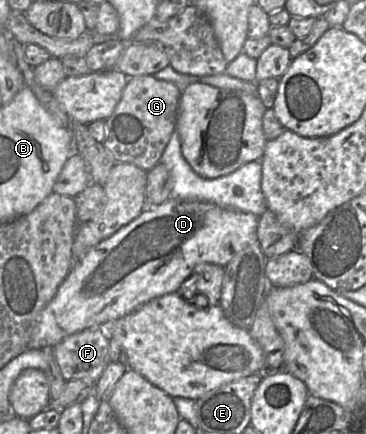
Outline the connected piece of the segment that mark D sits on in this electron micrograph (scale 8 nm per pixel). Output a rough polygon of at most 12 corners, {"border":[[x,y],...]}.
{"border":[[147,207],[72,267],[28,349],[105,328],[225,267],[259,217]]}

